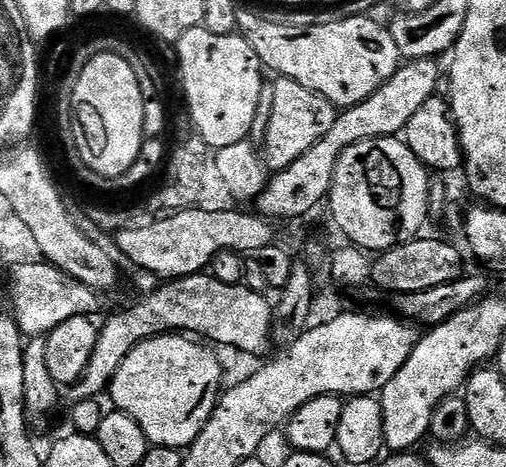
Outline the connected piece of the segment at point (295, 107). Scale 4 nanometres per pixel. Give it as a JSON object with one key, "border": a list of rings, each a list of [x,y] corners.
{"border":[[[279,77],[275,83],[273,113],[270,114],[268,132],[261,142],[262,158],[272,172],[284,171],[293,165],[293,161],[297,161],[297,157],[309,153],[309,149],[313,149],[313,145],[317,145],[317,141],[333,129],[337,114],[335,104],[321,97],[321,93],[313,93],[292,79]]]}

